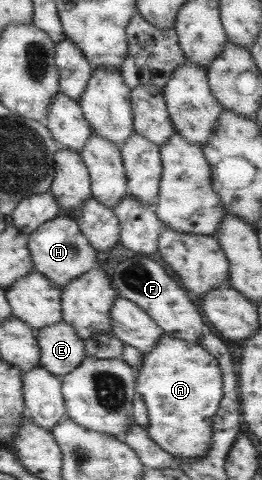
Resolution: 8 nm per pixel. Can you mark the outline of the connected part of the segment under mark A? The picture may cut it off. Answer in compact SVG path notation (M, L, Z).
M163 333L154 351L143 355L142 365L136 373L136 381L135 392L140 394L147 406L149 425L146 430L150 439L174 458L202 458L212 444L212 422L223 395L223 380L218 360L199 343L186 342Z

